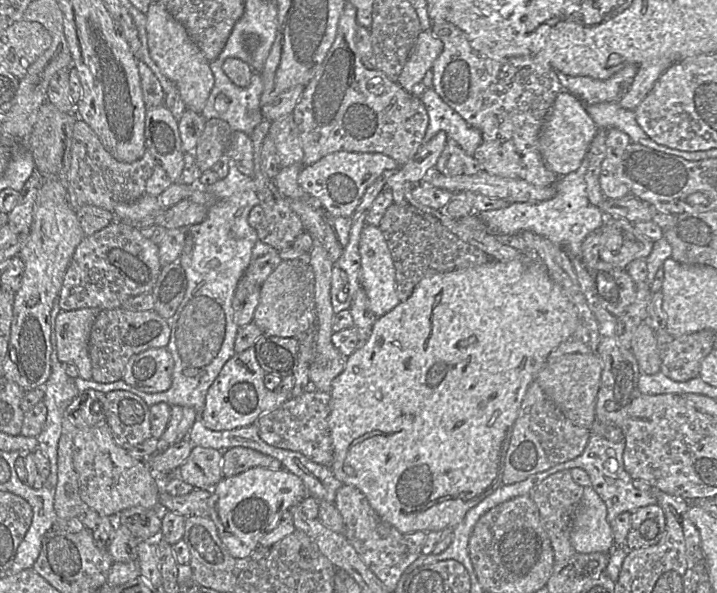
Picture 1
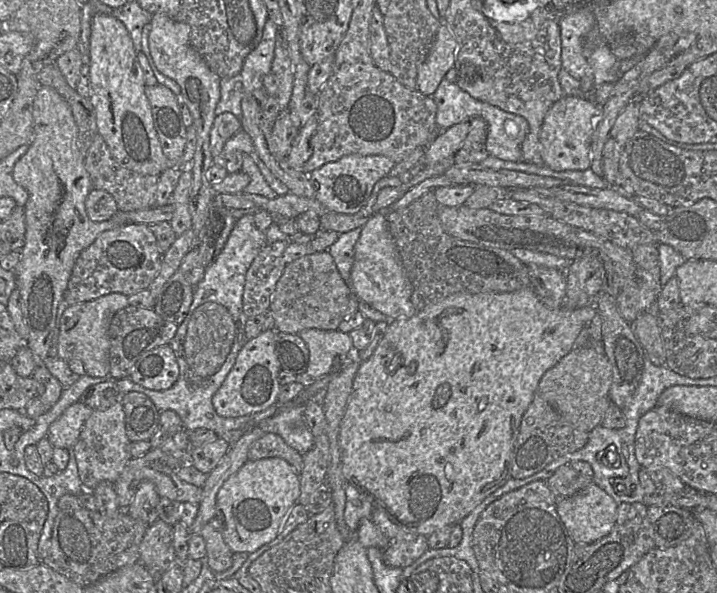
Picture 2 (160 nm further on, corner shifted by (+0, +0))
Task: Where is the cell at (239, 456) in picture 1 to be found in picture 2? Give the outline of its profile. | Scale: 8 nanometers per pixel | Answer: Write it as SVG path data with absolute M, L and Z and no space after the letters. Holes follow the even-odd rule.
M265 433L250 446L247 458L248 461L255 461L271 457L284 459L300 475L303 467L302 455L286 444L281 436L274 433Z

